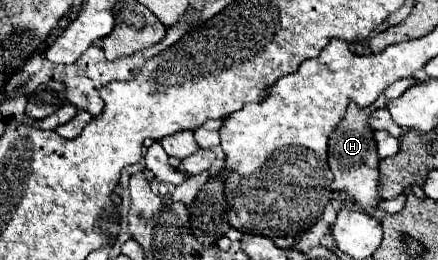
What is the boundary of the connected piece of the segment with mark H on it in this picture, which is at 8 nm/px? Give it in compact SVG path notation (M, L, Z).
M415 77L409 79L401 79L397 83L393 83L375 103L371 103L369 107L361 109L357 107L353 101L347 105L347 113L345 117L339 121L339 125L335 127L335 131L331 131L329 137L329 169L333 171L335 179L331 183L333 191L347 191L351 195L353 201L357 201L361 205L361 209L365 211L373 211L377 209L377 203L381 201L377 197L377 189L379 189L379 155L377 155L377 147L375 147L375 139L373 139L373 129L369 127L369 117L375 109L385 107L393 97L399 97L407 87L411 87L413 83L417 83Z

